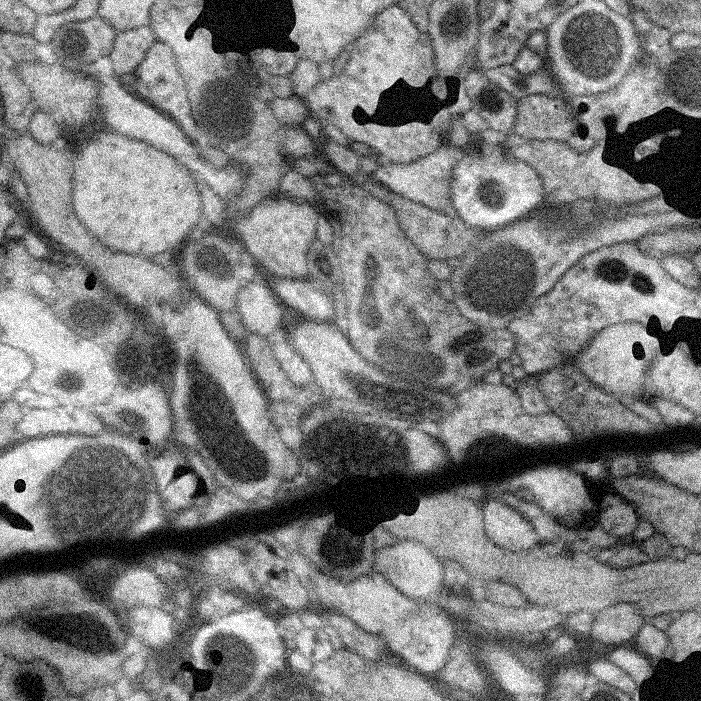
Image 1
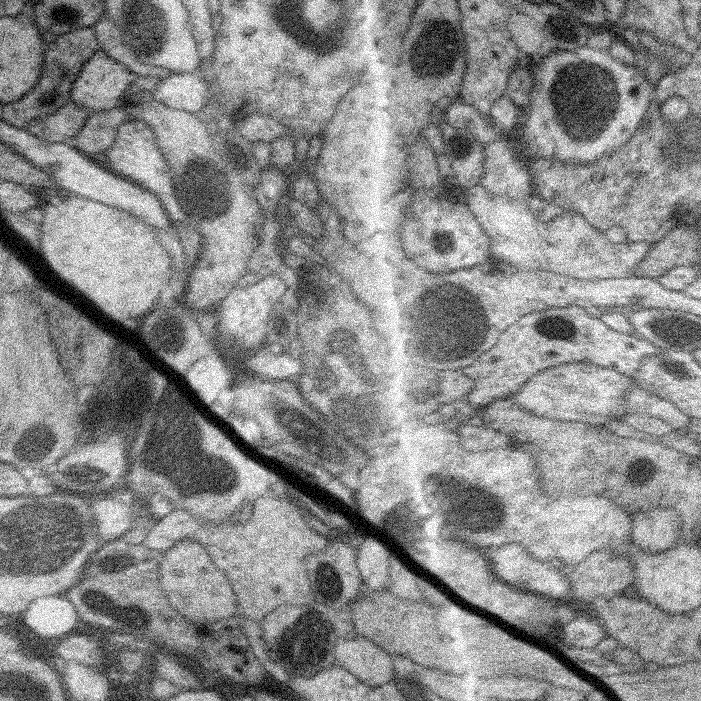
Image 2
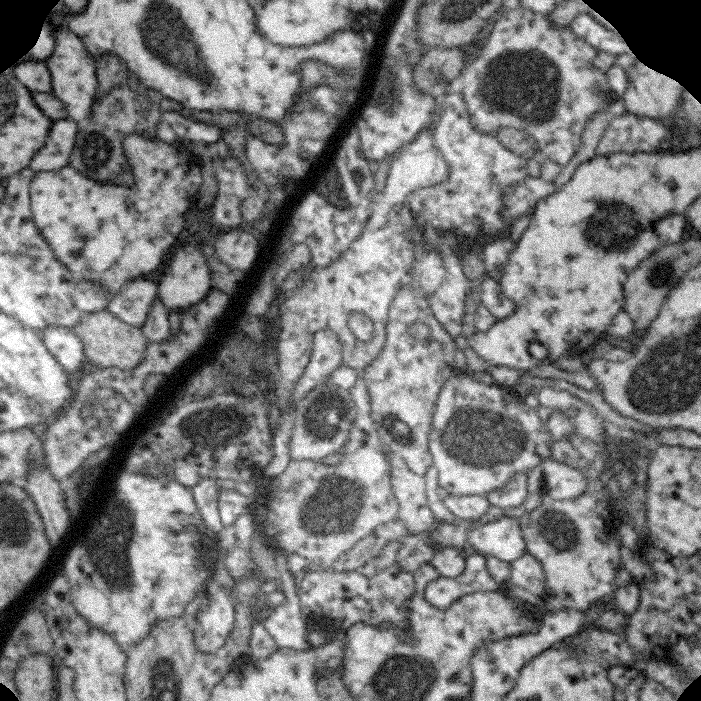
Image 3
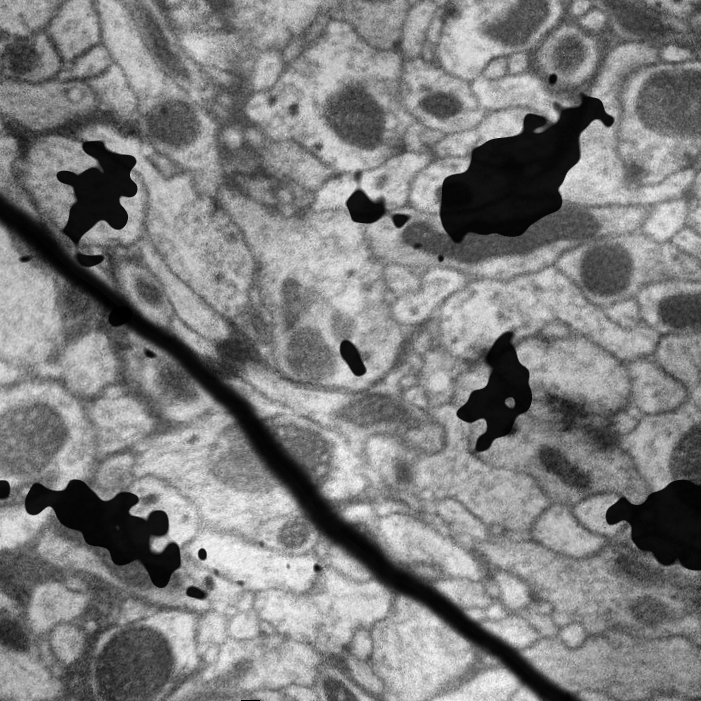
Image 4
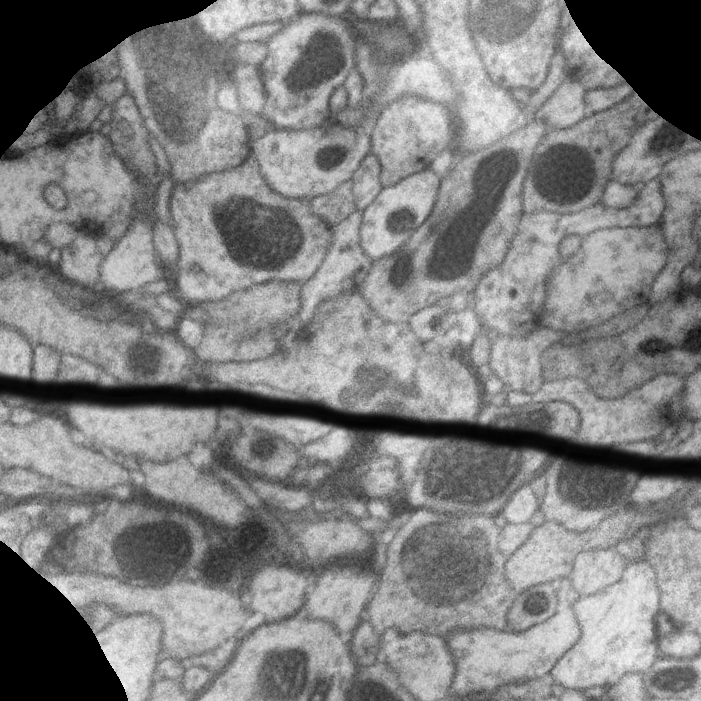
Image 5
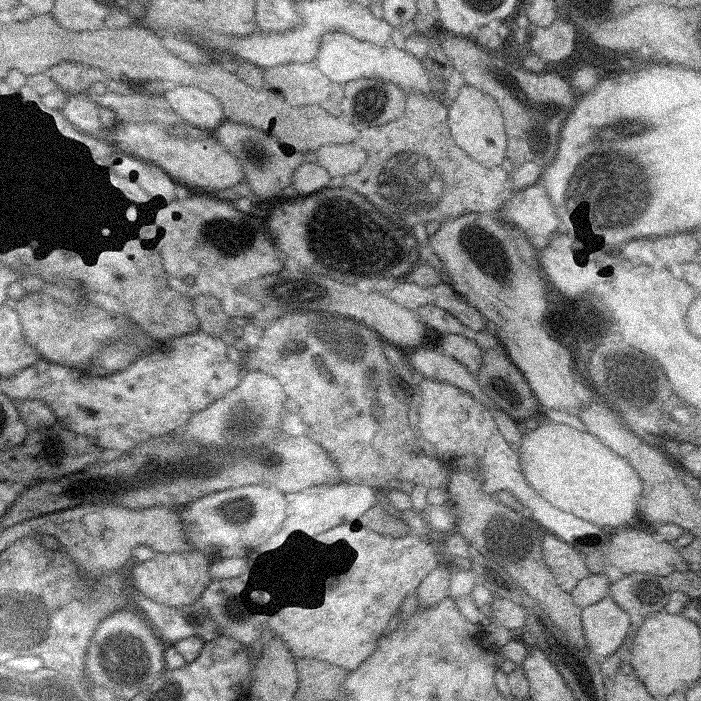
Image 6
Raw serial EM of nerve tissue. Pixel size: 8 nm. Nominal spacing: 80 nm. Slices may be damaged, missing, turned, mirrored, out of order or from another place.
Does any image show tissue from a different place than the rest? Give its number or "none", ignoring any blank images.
3

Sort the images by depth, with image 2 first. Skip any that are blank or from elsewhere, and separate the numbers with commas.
2, 1, 6, 4, 5

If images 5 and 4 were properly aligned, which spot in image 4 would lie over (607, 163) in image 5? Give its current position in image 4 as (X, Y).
(645, 292)

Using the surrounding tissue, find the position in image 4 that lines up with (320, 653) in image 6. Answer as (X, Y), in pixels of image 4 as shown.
(369, 47)

